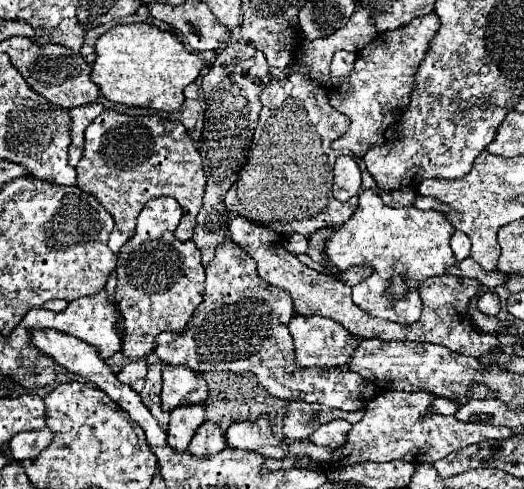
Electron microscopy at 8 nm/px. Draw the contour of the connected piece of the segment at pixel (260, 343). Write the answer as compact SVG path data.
M225 239L215 249L215 259L209 263L207 281L205 281L205 295L199 307L195 309L195 315L189 319L187 327L181 333L161 333L157 335L155 353L163 363L169 365L185 365L193 369L195 373L205 371L253 371L259 377L259 383L275 397L283 399L297 399L305 403L319 403L333 409L343 411L359 411L365 409L371 399L377 395L377 387L363 379L359 373L349 371L347 367L299 367L295 363L295 345L289 333L289 321L295 315L291 297L287 291L279 287L271 287L267 281L263 281L255 271L255 261L243 253L243 247L239 247L235 241Z

